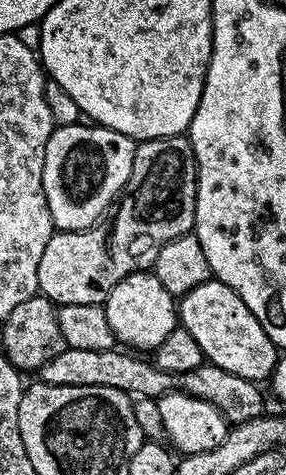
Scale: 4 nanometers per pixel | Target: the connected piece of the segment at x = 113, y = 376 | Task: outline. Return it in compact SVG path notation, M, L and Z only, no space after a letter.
M66 347L63 353L59 353L59 357L47 361L47 365L41 367L39 379L47 385L103 385L124 391L130 397L147 399L157 399L174 389L185 391L189 395L215 405L215 409L219 409L219 413L223 413L223 417L233 425L257 419L266 410L265 399L257 388L260 386L254 380L235 377L235 373L227 373L227 369L202 365L182 375L172 375L166 371L160 371L156 362L149 360L148 363L145 360L148 358L132 359L128 354L132 355L125 349L100 351Z

